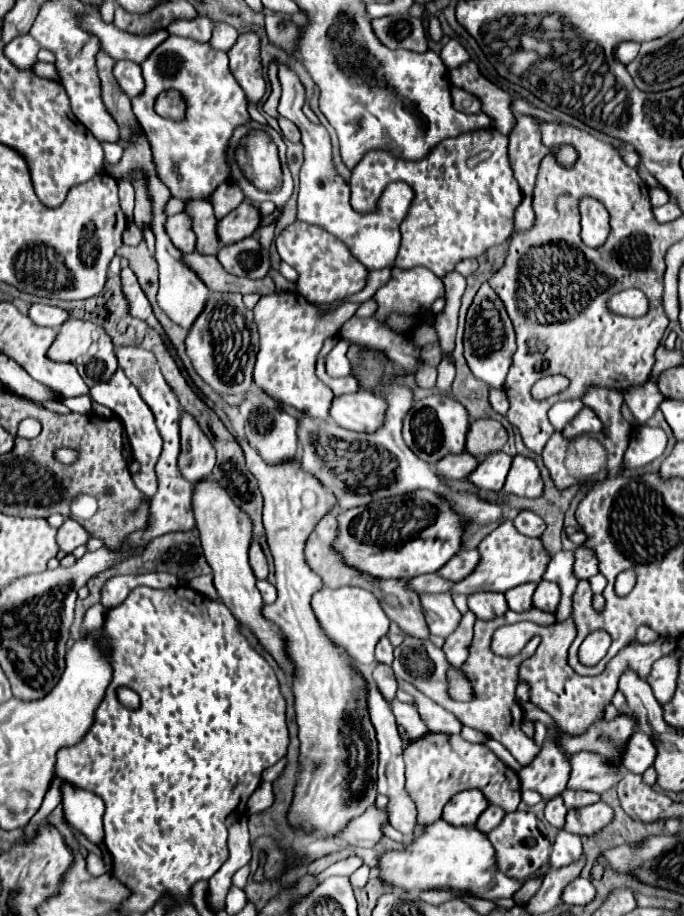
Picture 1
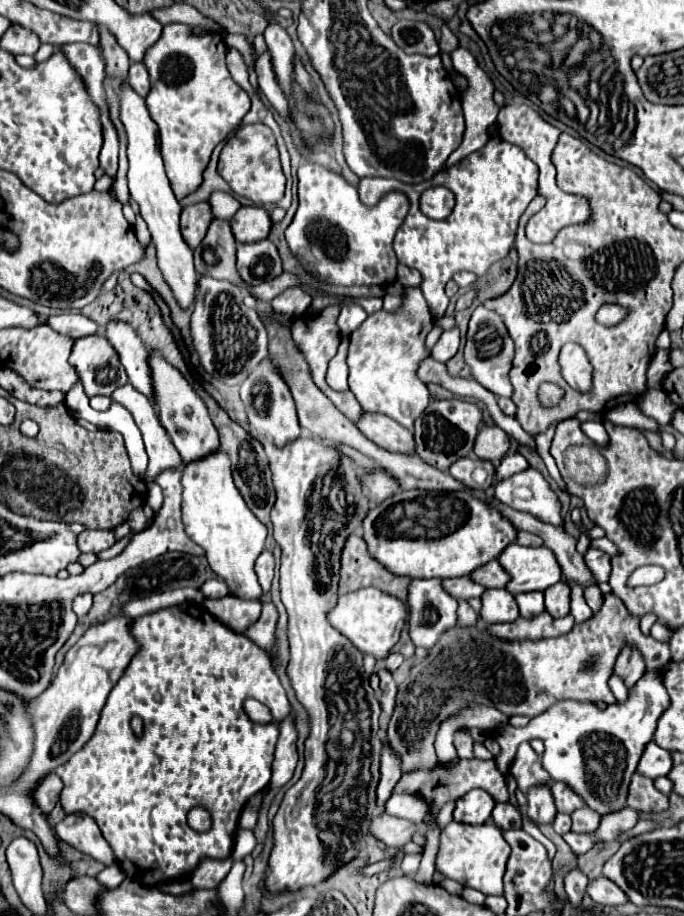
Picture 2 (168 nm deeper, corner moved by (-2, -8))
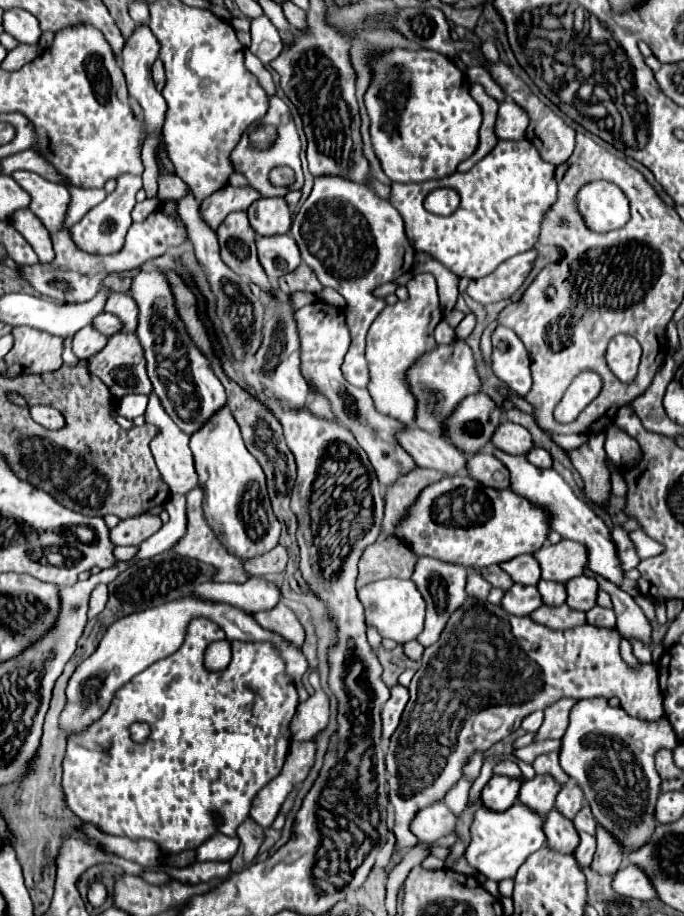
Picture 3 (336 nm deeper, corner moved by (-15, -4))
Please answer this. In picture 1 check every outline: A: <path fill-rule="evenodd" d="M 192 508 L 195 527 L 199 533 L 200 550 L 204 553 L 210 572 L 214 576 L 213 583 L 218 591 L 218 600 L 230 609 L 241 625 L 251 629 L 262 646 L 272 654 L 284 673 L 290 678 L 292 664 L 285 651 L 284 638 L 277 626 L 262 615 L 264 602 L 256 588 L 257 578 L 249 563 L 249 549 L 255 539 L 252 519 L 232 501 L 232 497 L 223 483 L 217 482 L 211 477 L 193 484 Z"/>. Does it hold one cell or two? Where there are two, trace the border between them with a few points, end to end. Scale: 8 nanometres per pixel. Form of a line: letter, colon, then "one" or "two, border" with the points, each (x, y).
A: one

